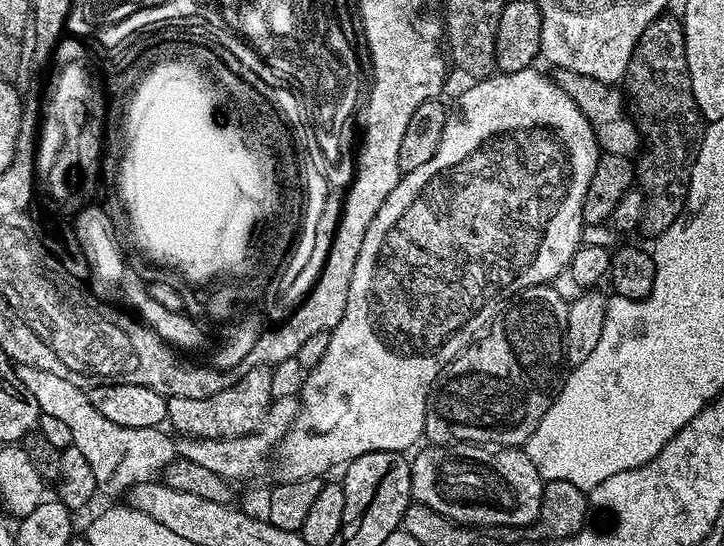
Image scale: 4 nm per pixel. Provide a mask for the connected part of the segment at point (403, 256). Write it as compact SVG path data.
M530 67L517 72L500 72L469 83L472 85L461 94L456 109L453 107L449 111L446 130L442 130L442 142L438 142L434 158L403 173L382 206L378 206L378 214L374 214L362 238L358 262L354 262L350 294L346 298L346 314L342 314L342 322L338 322L338 326L332 329L326 352L322 354L322 362L318 362L318 366L311 368L305 375L304 388L298 397L300 412L296 415L296 422L275 449L276 472L281 481L323 477L324 472L331 468L347 466L351 460L367 452L407 453L408 448L415 449L424 434L426 402L432 383L444 373L452 359L487 329L517 292L539 284L552 284L555 276L565 275L568 263L581 245L580 235L585 225L582 198L586 198L586 186L590 186L590 178L594 178L602 149L582 110L574 106L572 99L552 81L551 75L544 73L543 76L536 71L535 67Z

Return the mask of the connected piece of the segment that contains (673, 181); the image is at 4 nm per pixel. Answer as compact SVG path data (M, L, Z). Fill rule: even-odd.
M665 14L646 26L622 84L642 137L642 151L634 164L635 183L644 194L644 213L638 232L655 238L678 218L686 202L692 165L700 153L700 139L706 127L698 102L694 102L686 66L684 26L677 17L675 20L671 14Z

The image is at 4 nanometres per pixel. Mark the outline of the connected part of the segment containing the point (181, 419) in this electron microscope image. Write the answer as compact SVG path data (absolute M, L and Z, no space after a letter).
M259 370L247 376L240 388L214 398L167 397L167 423L173 424L183 437L197 436L203 440L228 440L231 436L246 436L261 427L272 406L273 394L270 390L272 371Z

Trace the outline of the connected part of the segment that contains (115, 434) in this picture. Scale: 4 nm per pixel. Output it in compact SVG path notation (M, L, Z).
M16 364L16 373L18 378L22 378L22 386L26 386L30 394L34 394L34 402L38 402L41 412L58 418L70 429L72 447L82 450L86 462L90 462L97 489L109 488L112 492L119 488L131 490L147 480L156 480L165 466L177 459L176 440L168 437L163 427L118 426L118 422L110 422L110 418L98 414L81 385L66 382L66 378L58 378L58 374L49 374L46 370L38 370L25 364Z

